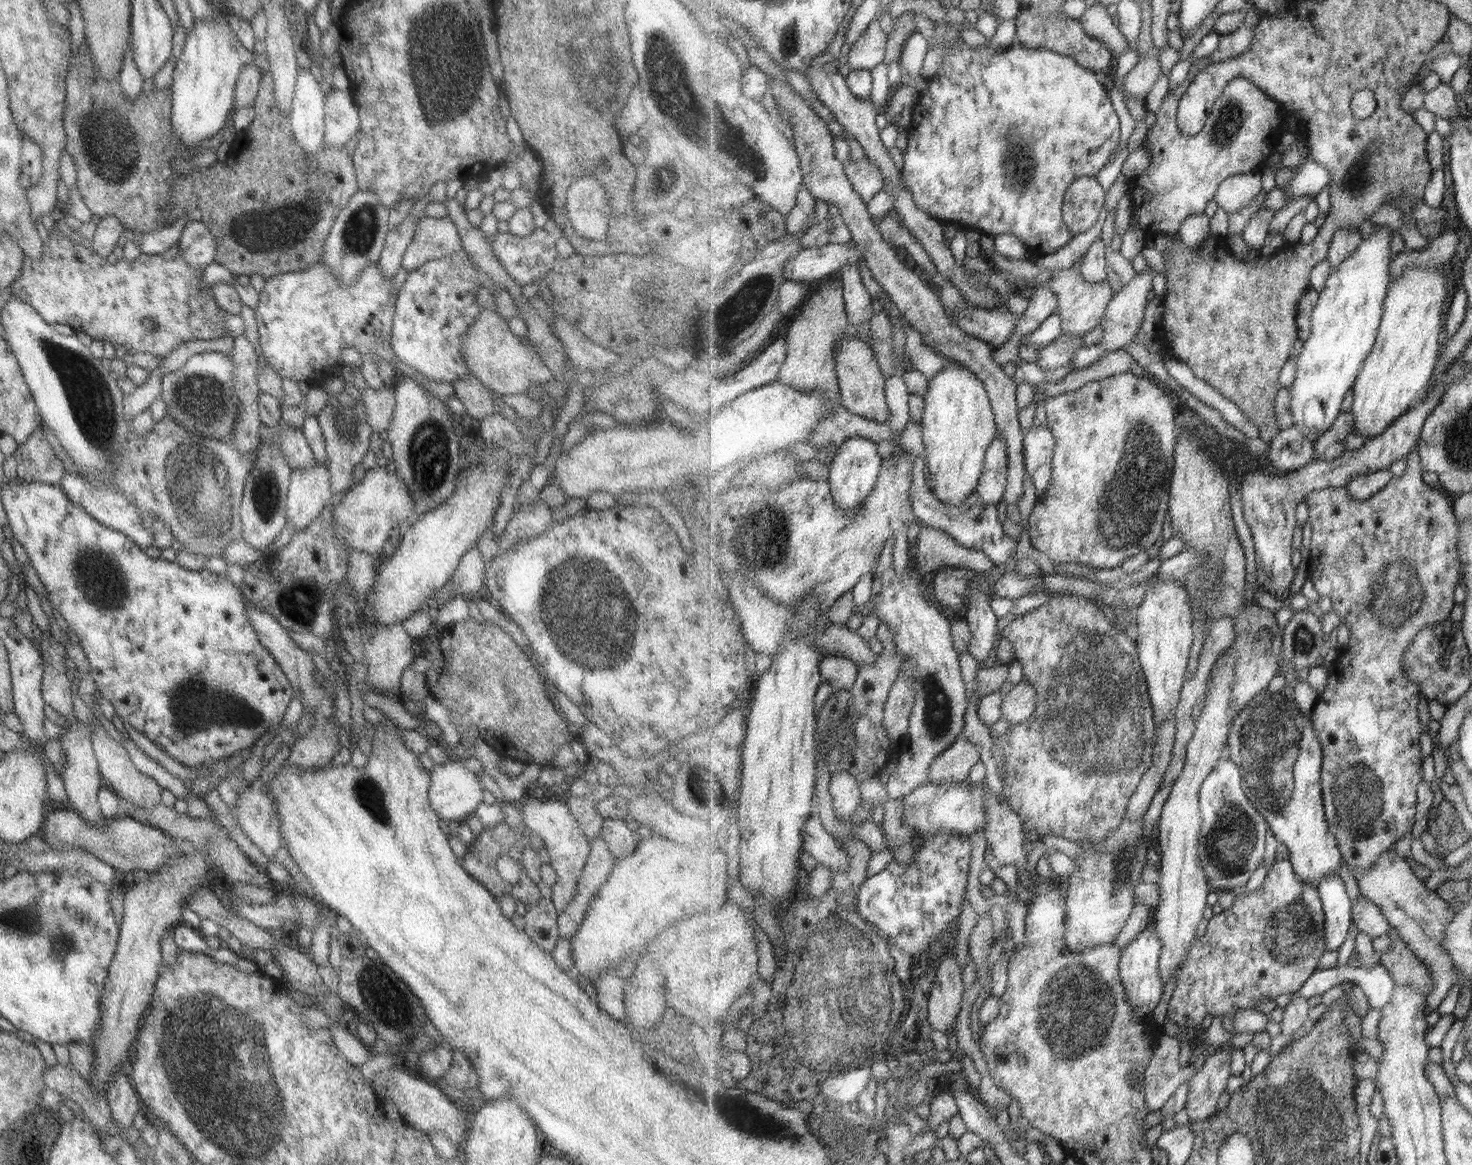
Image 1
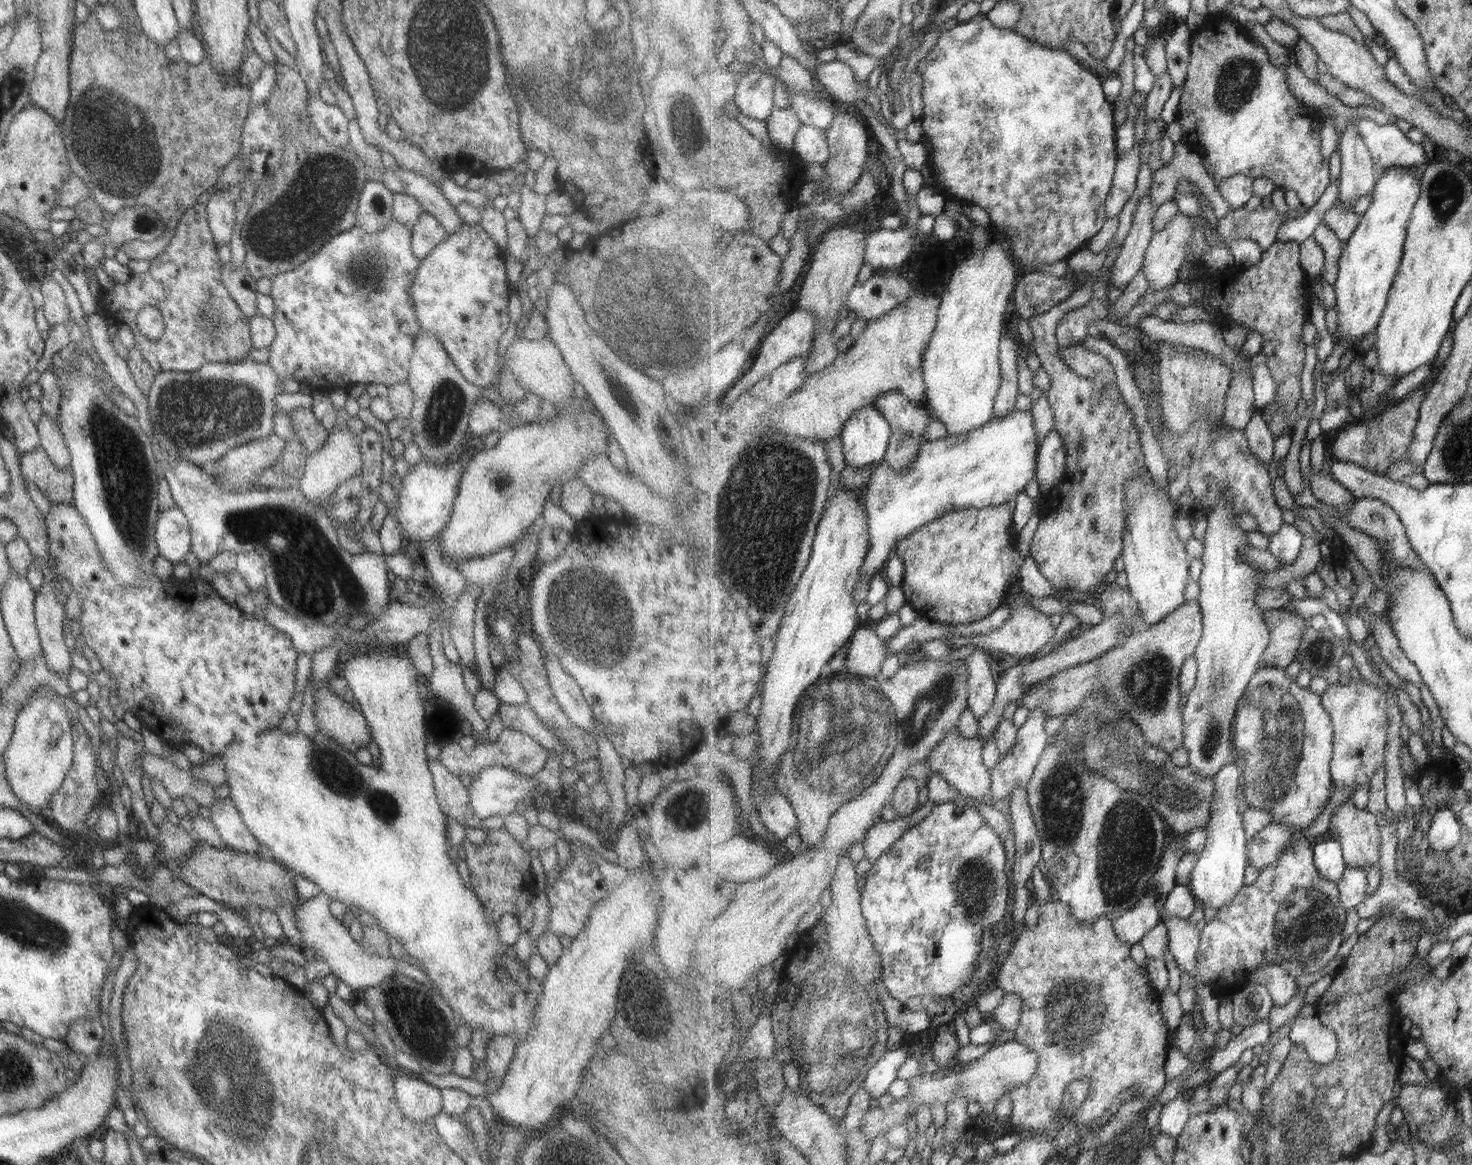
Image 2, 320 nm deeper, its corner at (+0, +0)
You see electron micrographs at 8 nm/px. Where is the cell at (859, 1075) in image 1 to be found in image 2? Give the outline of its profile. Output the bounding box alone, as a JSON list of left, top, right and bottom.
[862,1049,912,1101]

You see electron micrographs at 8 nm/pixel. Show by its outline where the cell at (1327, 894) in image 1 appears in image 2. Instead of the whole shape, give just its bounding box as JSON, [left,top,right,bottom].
[1313,834,1348,883]

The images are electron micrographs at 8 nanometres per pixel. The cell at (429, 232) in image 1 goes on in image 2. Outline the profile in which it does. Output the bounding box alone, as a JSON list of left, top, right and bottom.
[410,213,446,260]

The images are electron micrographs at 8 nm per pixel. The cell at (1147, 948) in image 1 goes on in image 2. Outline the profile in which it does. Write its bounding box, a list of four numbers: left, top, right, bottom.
[1112,895,1163,946]

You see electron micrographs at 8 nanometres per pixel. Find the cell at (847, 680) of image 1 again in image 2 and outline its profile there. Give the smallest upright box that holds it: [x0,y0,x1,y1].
[845,624,889,679]

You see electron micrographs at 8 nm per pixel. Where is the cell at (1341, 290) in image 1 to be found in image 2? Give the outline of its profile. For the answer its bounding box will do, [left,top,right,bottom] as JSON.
[1333,167,1421,354]

